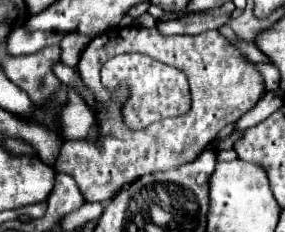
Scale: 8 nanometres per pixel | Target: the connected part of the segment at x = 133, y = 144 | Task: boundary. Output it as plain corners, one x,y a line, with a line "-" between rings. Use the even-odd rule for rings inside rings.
114,27
90,41
84,49
78,71
84,83
96,95
102,123
102,135
96,143
88,141
66,141
56,159
56,171
68,173
76,179
86,201
108,203
112,201
126,185
136,181
146,173
168,171
178,165
194,161
210,141
230,123
236,123
248,109
252,109
258,99
264,95
266,85
256,69
256,65
228,39
218,31
206,31
200,35
174,35
164,37
156,29
142,27
-
120,53
144,53
160,63
168,63
186,73
192,93
192,107
186,115
168,117
158,123
148,125
146,129
132,131
124,123
122,105
128,97
128,90
118,87
114,91
106,89
100,81
102,65

